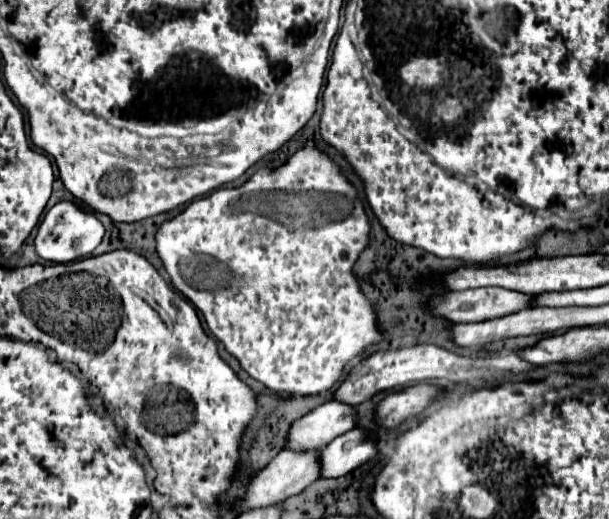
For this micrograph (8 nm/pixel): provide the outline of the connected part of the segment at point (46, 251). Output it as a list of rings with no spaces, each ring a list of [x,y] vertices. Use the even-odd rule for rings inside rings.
[[[61,201],[47,211],[43,223],[39,225],[39,231],[35,237],[35,251],[45,261],[73,263],[77,259],[89,257],[95,251],[95,247],[101,243],[103,233],[105,233],[103,225],[97,221],[97,217],[91,211],[79,207],[77,203]]]

